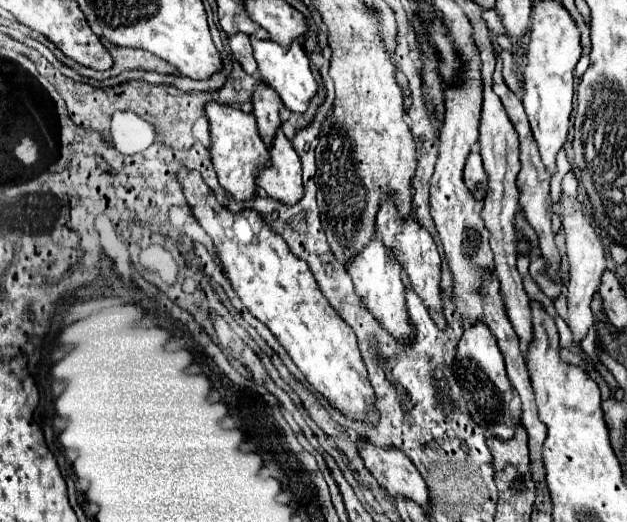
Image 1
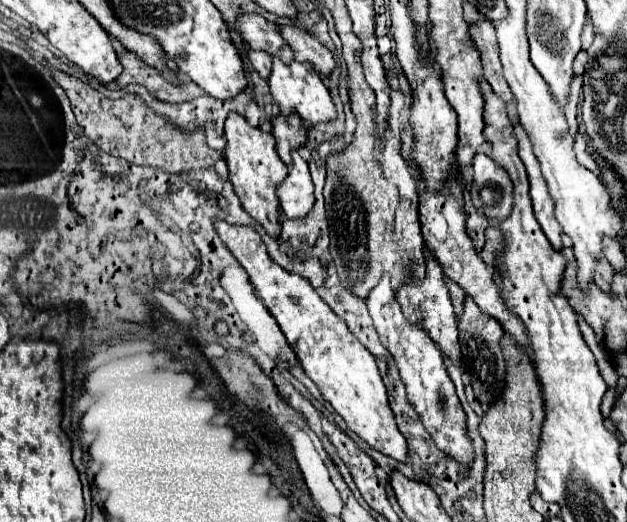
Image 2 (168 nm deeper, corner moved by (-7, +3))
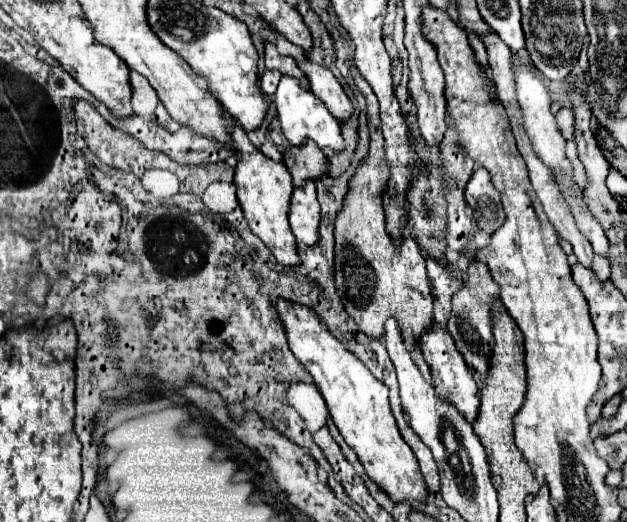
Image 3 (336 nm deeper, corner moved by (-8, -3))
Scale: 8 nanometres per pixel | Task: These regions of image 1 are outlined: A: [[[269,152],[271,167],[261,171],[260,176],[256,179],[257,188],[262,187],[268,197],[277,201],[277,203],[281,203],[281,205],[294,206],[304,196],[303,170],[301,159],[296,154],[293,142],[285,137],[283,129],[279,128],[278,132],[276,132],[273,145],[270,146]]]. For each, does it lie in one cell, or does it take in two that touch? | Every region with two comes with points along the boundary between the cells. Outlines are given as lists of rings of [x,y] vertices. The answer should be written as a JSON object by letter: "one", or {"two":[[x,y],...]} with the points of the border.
{"A":"one"}

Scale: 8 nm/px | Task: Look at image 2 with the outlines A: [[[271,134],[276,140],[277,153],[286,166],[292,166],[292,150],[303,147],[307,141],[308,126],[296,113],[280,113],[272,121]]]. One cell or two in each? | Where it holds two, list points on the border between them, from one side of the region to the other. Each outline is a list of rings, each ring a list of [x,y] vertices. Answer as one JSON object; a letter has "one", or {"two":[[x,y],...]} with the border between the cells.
{"A":"one"}

